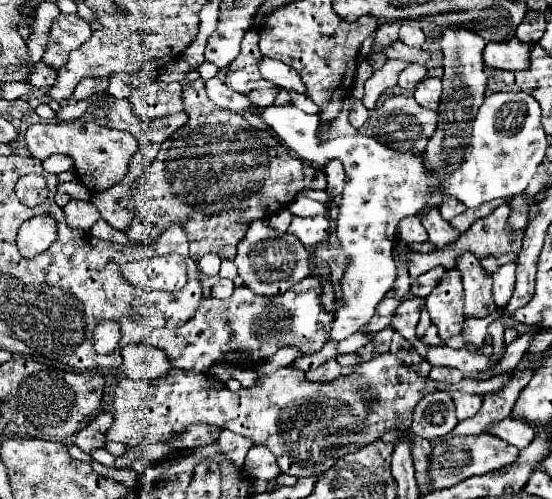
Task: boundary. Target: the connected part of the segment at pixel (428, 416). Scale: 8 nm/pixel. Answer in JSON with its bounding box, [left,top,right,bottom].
[410,392,458,440]

